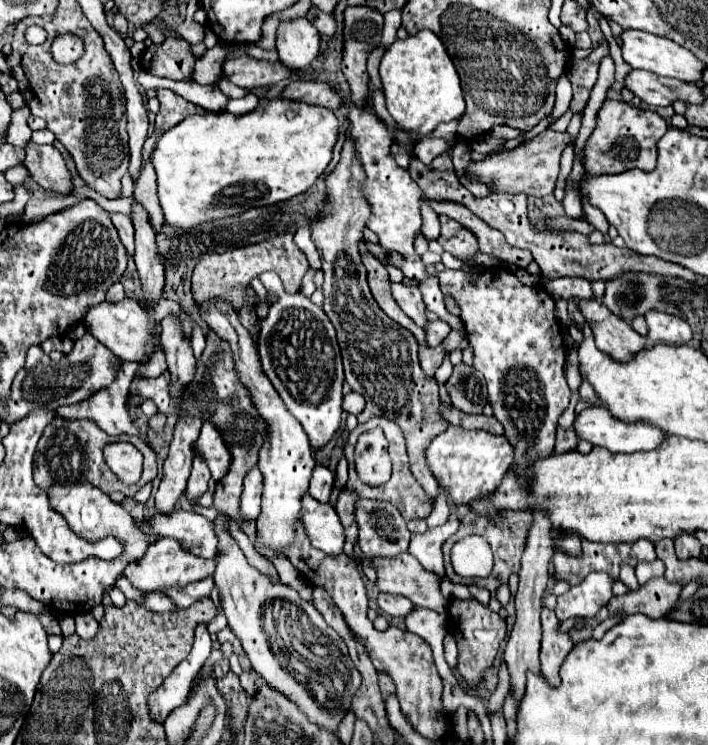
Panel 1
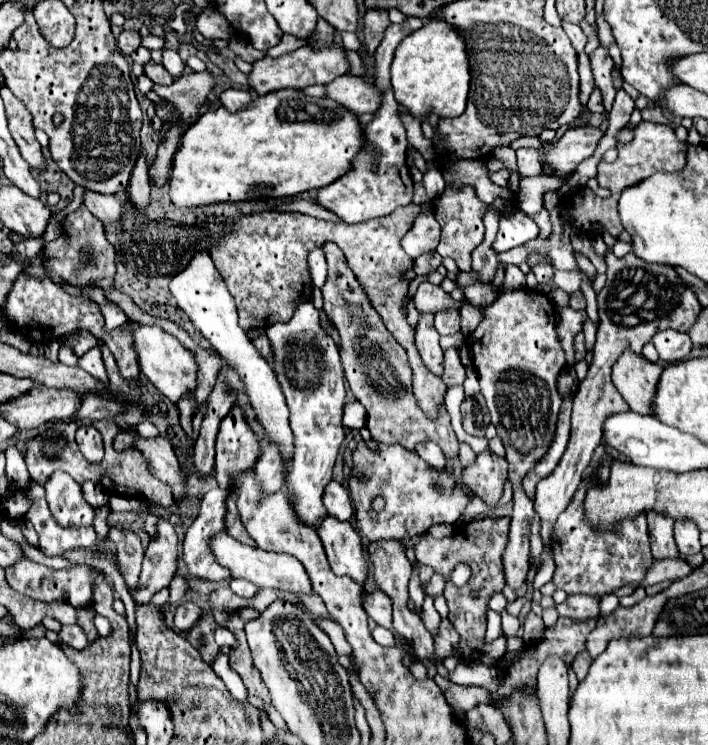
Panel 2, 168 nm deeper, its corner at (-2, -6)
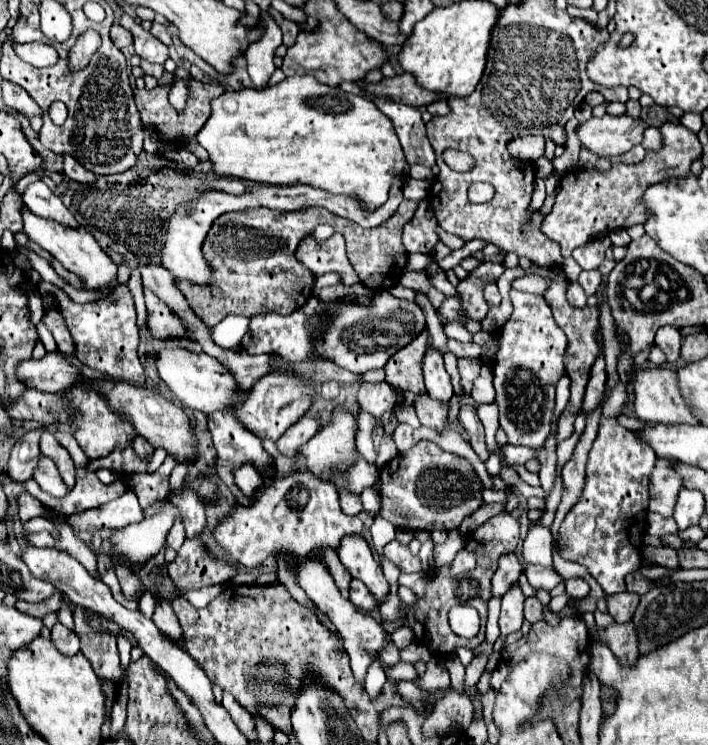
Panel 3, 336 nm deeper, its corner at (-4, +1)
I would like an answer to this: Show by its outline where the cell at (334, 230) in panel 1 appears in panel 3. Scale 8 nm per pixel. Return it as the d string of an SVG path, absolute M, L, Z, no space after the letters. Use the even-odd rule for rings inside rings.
M334 233L326 241L318 241L314 235L306 235L296 249L296 257L314 275L336 271L342 275L342 285L360 283L354 267L346 257L345 240L339 233Z

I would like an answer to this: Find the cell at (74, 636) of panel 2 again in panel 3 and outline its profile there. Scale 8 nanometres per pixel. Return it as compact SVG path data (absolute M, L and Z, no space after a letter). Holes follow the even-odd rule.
M56 623L52 629L52 645L64 655L74 655L80 651L78 637L70 629L66 629L62 623Z

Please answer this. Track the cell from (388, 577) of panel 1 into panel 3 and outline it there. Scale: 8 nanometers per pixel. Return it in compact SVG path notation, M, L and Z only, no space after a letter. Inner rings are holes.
M462 549L458 551L454 563L452 563L452 575L460 575L460 573L466 573L470 569L474 569L476 565L476 557L474 557L474 551L470 549Z

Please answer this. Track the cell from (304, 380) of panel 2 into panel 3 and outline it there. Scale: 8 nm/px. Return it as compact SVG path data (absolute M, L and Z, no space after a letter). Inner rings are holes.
M292 473L270 485L256 505L234 507L232 515L216 527L214 537L234 563L244 569L254 569L268 555L276 555L278 551L294 555L308 555L308 551L316 547L330 547L336 551L342 537L350 533L362 535L362 521L342 513L338 489L328 481L310 477L310 473Z

